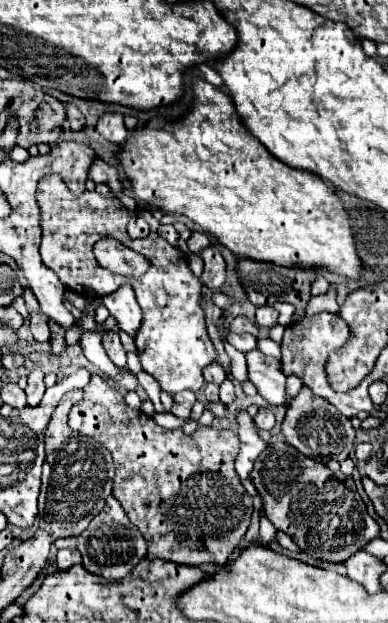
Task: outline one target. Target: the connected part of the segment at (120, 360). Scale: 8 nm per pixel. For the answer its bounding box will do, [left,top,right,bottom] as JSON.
[102,332,126,366]

